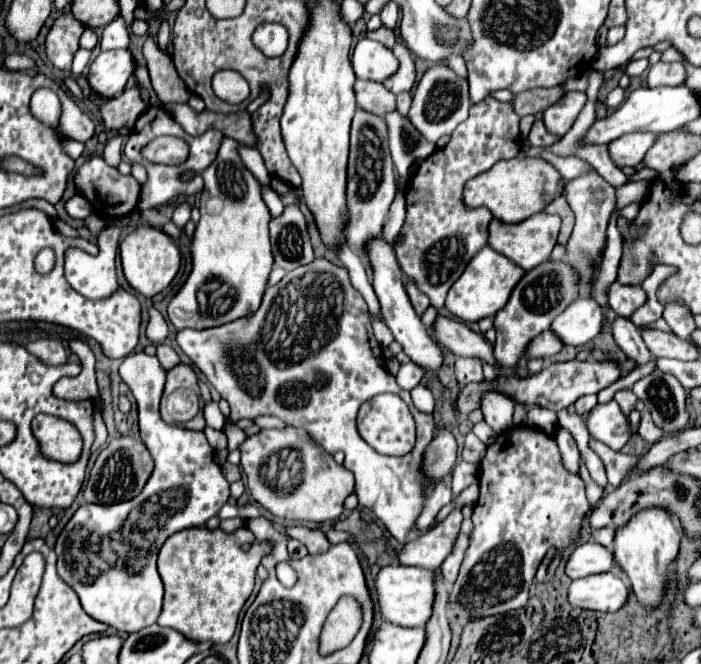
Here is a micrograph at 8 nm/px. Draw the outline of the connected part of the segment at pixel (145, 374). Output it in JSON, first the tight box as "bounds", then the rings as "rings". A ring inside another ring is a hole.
{"bounds":[54,353,230,633],"rings":[[[132,353],[124,357],[120,365],[120,377],[130,387],[138,403],[140,435],[156,463],[154,471],[144,491],[132,501],[110,507],[90,503],[82,505],[60,533],[54,551],[58,555],[58,573],[76,591],[82,609],[92,619],[102,621],[116,631],[136,633],[156,623],[162,609],[164,586],[156,571],[160,547],[172,533],[190,527],[202,527],[210,517],[218,515],[230,497],[230,483],[224,479],[220,465],[214,463],[214,449],[206,441],[204,433],[168,425],[160,417],[160,397],[166,383],[166,369],[156,357],[146,353]],[[128,519],[132,523],[128,529],[124,529],[124,545],[128,545],[124,547],[128,551],[126,571],[124,567],[104,563],[100,553],[96,553],[94,541],[110,541],[110,537],[116,535],[116,531]]]}

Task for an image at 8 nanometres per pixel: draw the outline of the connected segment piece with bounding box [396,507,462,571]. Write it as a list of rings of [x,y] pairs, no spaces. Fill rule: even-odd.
[[[454,507],[450,515],[428,533],[410,539],[400,551],[396,551],[398,563],[408,567],[424,567],[424,569],[438,569],[448,555],[448,549],[452,549],[452,537],[460,531],[462,523],[462,509]]]

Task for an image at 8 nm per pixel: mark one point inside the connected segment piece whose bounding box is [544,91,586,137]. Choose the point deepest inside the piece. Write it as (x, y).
(559, 117)

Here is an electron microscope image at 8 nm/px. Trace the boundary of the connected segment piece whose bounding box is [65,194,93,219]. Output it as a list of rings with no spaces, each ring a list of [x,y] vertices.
[[[79,194],[72,196],[65,204],[65,210],[68,215],[72,218],[85,219],[88,215],[93,214],[93,211],[86,212],[86,209],[83,209],[83,198]]]

